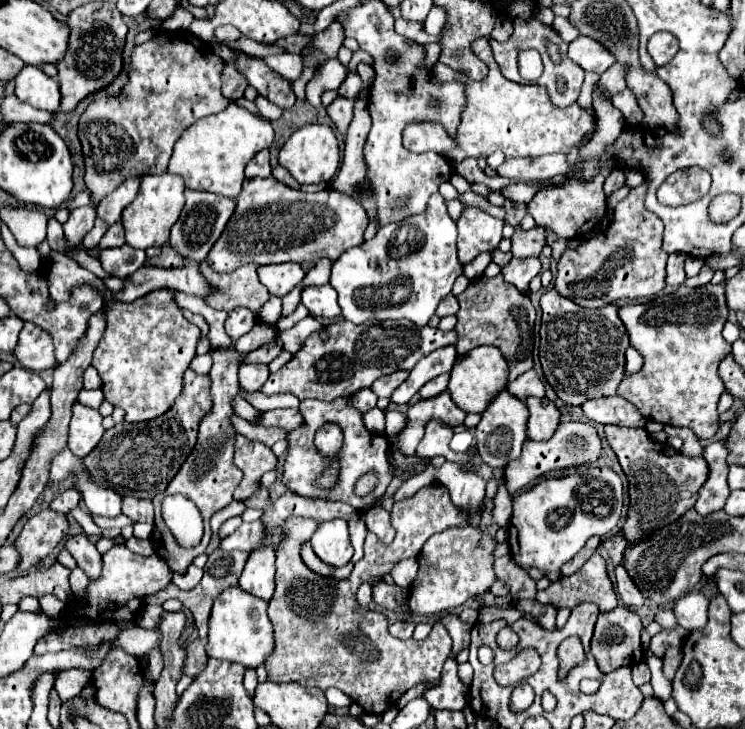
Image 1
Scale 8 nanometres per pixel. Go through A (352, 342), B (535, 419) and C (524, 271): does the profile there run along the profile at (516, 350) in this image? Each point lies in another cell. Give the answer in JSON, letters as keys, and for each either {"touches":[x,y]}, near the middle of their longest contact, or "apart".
{"A":{"touches":[456,336]},"B":"apart","C":{"touches":[513,284]}}

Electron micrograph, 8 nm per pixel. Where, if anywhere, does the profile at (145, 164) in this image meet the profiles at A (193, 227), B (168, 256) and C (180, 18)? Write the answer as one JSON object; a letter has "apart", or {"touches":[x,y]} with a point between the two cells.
{"A":"apart","B":"apart","C":{"touches":[174,30]}}

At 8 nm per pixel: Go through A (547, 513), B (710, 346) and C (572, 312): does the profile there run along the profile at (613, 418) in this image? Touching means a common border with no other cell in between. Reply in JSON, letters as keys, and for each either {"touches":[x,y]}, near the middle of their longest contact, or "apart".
{"A":"apart","B":{"touches":[633,406]},"C":{"touches":[596,398]}}

